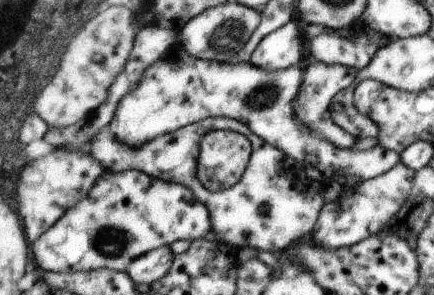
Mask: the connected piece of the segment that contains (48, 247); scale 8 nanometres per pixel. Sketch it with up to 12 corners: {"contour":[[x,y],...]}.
{"contour":[[138,170],[102,172],[32,244],[54,274],[124,272],[218,240],[210,208]]}

